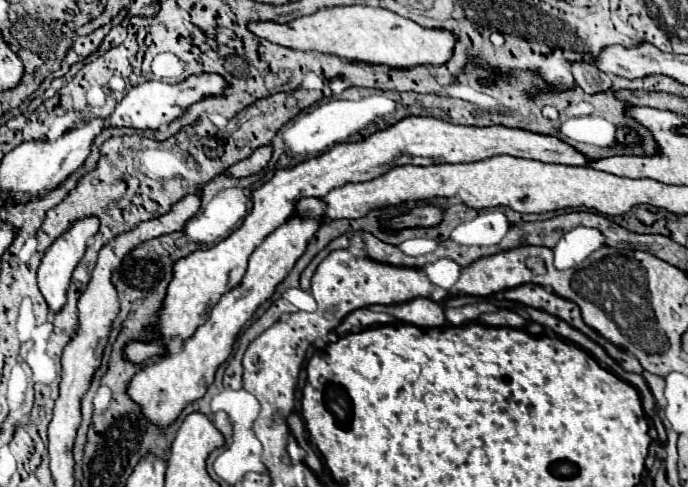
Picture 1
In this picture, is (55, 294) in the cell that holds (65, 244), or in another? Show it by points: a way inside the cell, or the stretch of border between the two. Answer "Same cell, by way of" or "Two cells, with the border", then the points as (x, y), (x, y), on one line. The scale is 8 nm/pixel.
Same cell, by way of (61, 269)

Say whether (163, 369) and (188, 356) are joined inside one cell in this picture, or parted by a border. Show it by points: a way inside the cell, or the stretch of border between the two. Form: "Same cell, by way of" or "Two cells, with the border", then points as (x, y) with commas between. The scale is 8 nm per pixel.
Same cell, by way of (176, 362)

